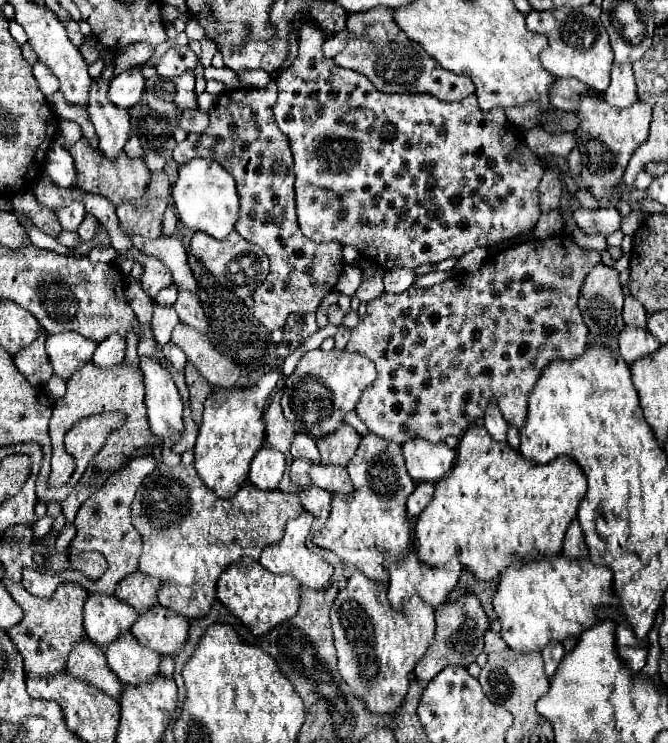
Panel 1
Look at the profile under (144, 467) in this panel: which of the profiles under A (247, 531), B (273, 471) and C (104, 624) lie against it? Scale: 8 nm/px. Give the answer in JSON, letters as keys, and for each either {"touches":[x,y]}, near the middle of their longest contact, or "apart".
{"A":{"touches":[130,515]},"B":"apart","C":{"touches":[102,594]}}

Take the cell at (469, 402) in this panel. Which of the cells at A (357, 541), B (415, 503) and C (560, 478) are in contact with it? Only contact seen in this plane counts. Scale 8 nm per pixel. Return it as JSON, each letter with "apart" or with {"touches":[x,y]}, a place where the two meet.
{"A":{"touches":[385,439]},"B":"apart","C":{"touches":[466,429]}}

